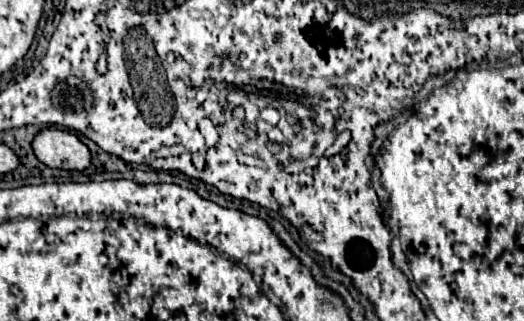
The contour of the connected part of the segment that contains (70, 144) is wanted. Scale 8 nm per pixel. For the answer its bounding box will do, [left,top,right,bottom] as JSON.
[32,128,90,170]

